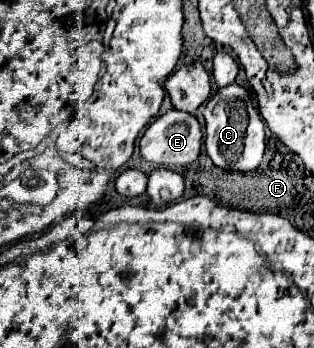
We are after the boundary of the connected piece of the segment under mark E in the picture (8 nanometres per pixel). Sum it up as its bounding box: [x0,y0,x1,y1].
[139,111,203,167]

